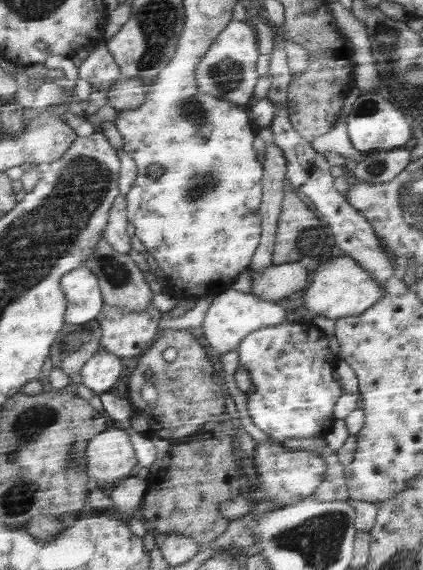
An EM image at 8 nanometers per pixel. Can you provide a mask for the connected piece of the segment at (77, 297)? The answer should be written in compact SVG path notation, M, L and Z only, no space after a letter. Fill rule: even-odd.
M79 266L71 271L71 275L62 275L61 286L66 294L67 303L71 303L71 307L66 309L66 323L79 325L98 317L105 300L98 276L94 272L85 266Z

